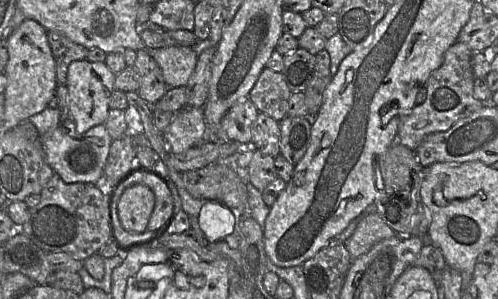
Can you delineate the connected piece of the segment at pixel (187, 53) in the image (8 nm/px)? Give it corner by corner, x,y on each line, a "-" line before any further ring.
174,45
148,51
160,67
169,88
187,86
197,62
197,54
192,47

